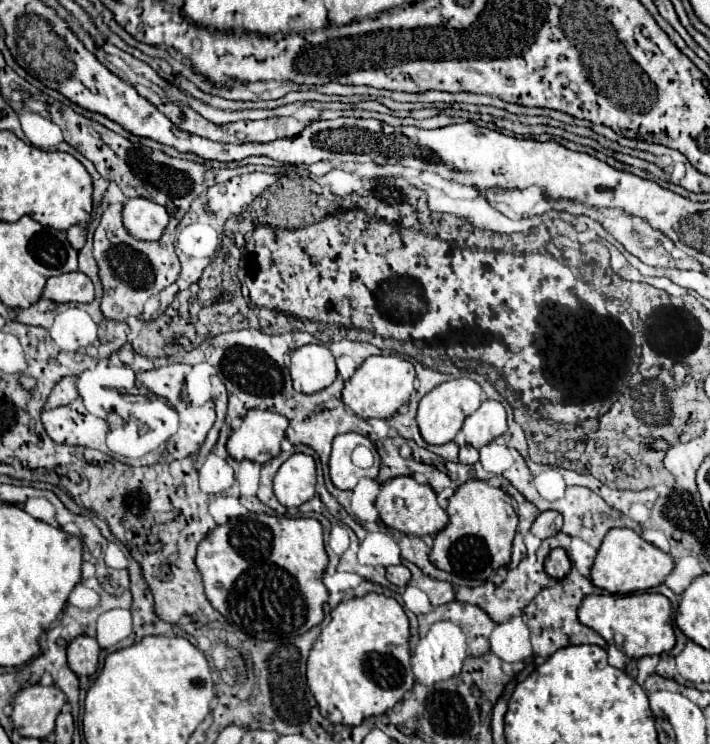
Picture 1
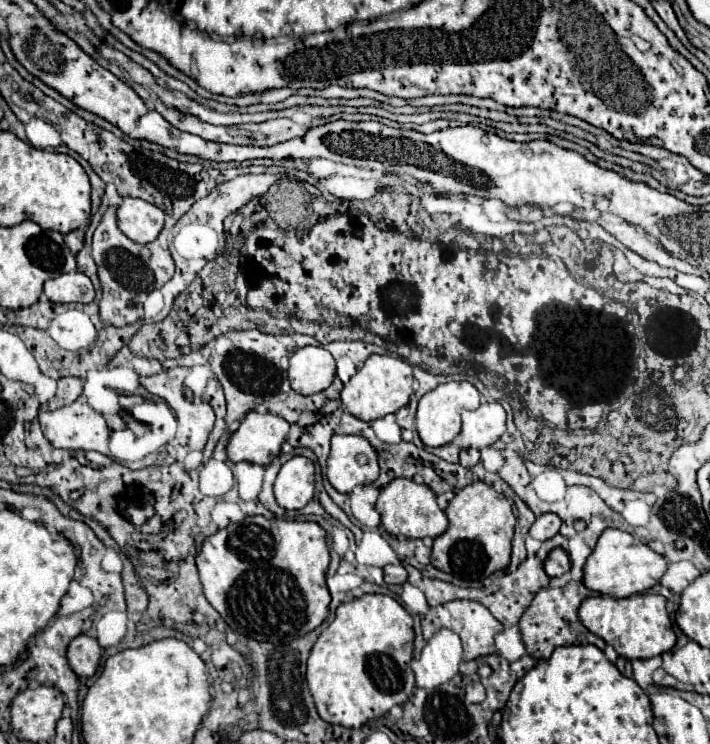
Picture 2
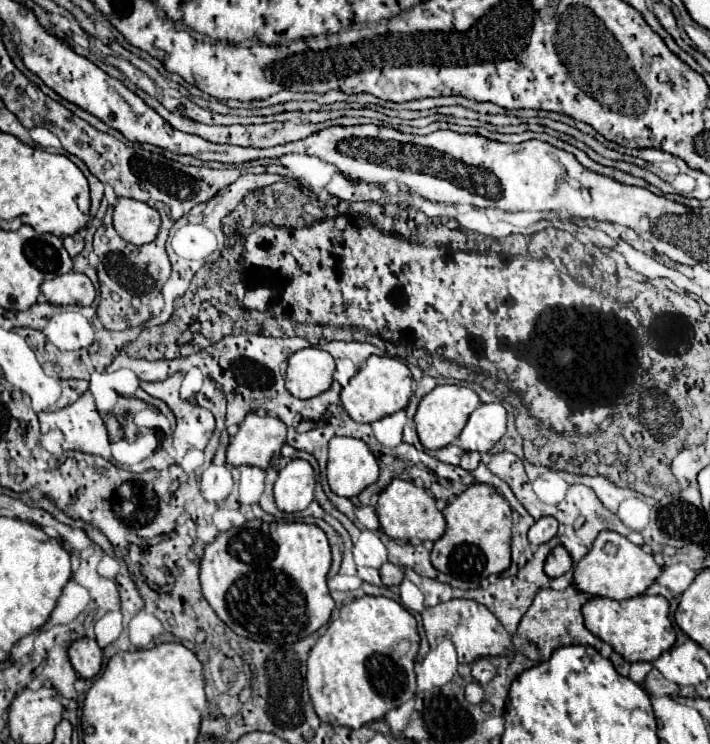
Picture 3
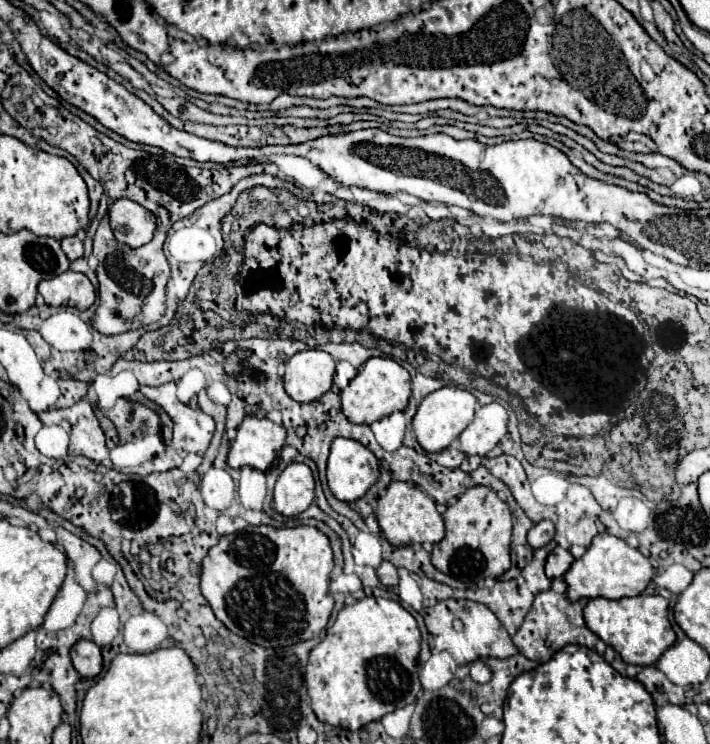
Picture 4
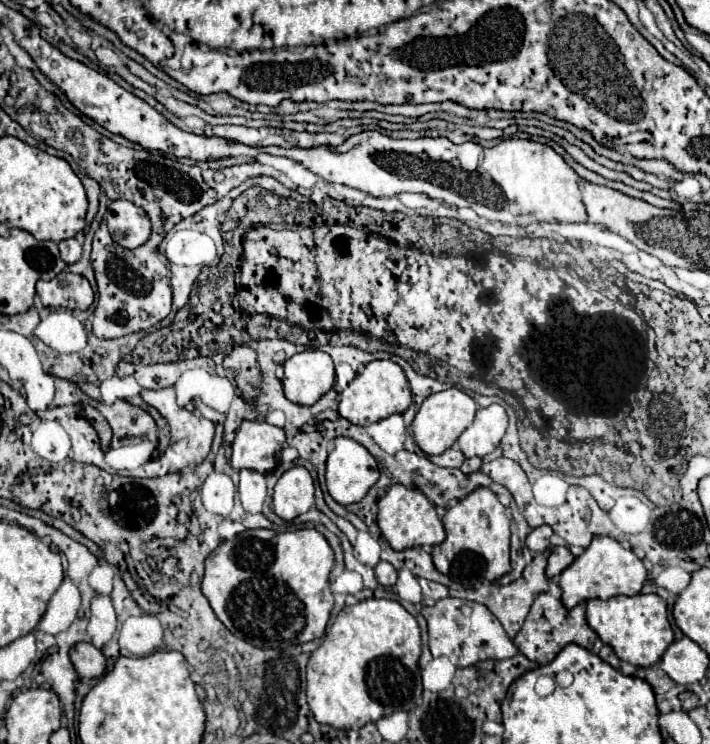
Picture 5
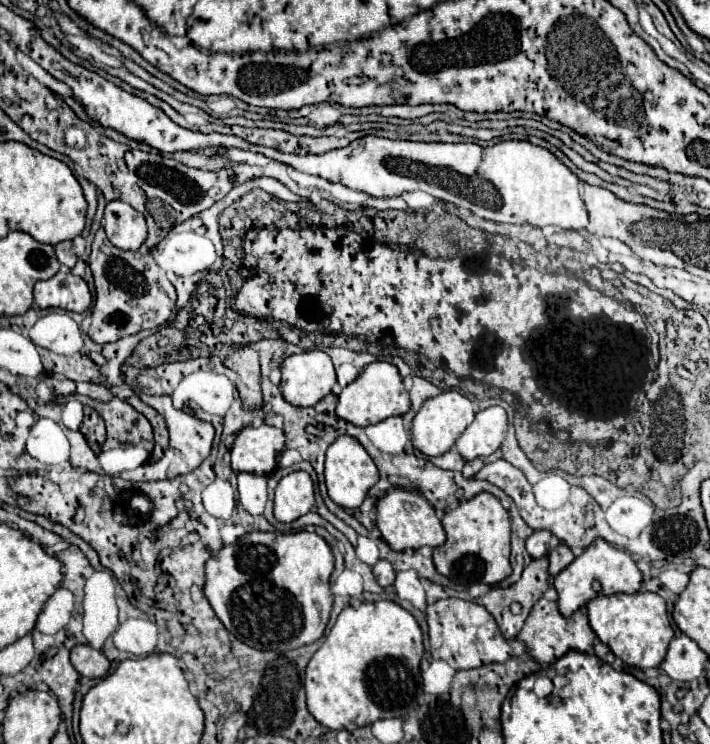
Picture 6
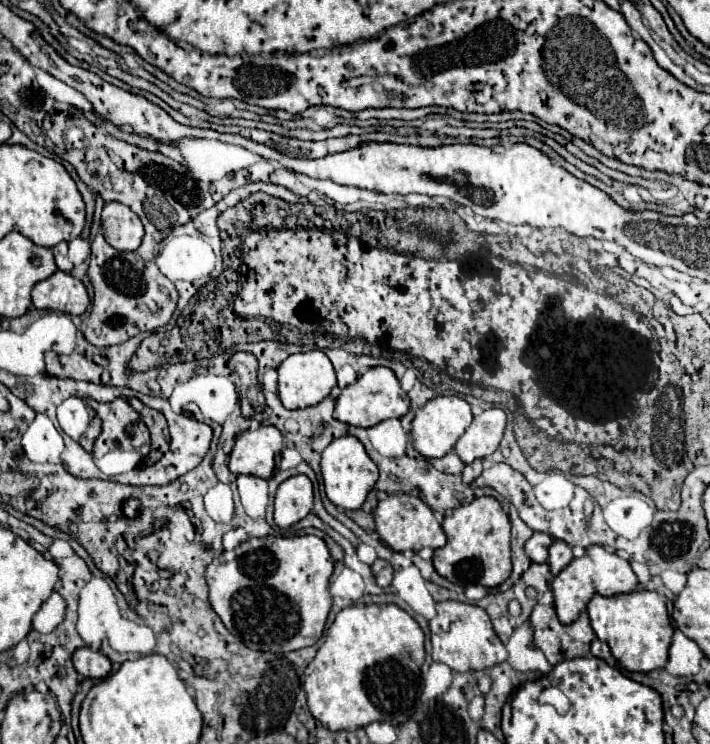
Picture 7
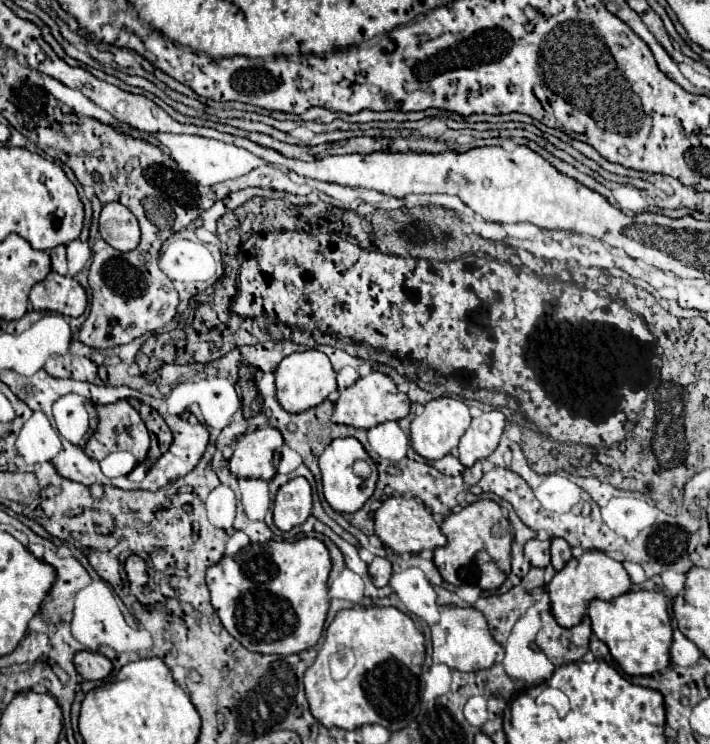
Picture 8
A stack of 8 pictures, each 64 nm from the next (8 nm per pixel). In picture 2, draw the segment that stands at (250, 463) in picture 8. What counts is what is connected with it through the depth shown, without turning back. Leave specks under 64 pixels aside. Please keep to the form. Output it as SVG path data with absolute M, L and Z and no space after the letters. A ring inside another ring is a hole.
M254 410L248 412L228 442L228 460L248 460L268 466L280 454L280 446L286 440L288 428L290 424L276 414L260 414Z

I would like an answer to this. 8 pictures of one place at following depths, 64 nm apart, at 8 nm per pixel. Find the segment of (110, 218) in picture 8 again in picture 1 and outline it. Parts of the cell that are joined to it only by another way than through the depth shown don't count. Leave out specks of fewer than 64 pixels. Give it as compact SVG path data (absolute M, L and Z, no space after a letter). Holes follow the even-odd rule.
M128 198L122 214L126 230L140 240L160 240L170 220L168 210L148 198Z

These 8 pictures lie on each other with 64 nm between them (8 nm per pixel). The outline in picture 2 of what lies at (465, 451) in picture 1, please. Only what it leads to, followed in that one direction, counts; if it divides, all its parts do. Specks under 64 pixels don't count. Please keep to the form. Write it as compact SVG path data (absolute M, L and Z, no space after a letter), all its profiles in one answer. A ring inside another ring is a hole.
M462 448L460 450L460 464L464 468L472 468L474 464L478 464L478 460L480 460L480 452L478 450L474 450L474 448Z

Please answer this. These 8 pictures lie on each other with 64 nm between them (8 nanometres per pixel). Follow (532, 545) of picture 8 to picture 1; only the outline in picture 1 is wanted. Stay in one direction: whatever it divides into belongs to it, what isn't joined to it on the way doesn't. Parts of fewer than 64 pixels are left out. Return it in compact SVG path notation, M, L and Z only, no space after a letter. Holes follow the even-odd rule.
M546 510L546 512L540 512L540 516L534 520L532 534L544 540L558 534L560 528L562 528L562 514L556 510Z

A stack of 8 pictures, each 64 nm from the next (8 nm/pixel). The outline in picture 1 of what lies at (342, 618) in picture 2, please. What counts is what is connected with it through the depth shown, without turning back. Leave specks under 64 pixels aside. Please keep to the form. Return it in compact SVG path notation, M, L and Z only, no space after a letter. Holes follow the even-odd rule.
M366 594L362 598L352 598L340 602L332 610L330 624L320 632L316 644L310 650L308 658L308 686L314 694L320 712L330 718L334 724L342 720L346 726L358 726L368 716L378 716L390 710L396 702L404 698L414 686L414 674L410 668L410 650L408 650L408 618L404 608L390 596Z

